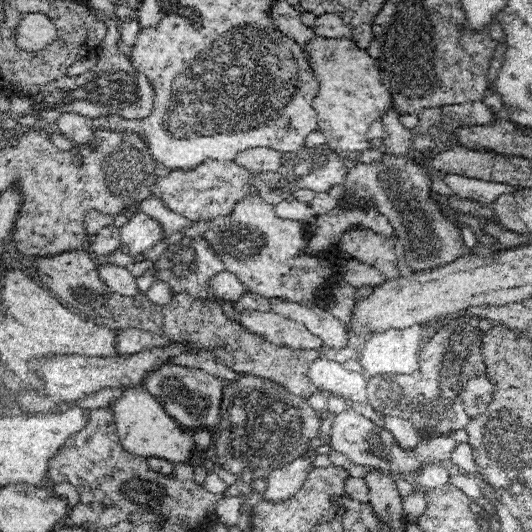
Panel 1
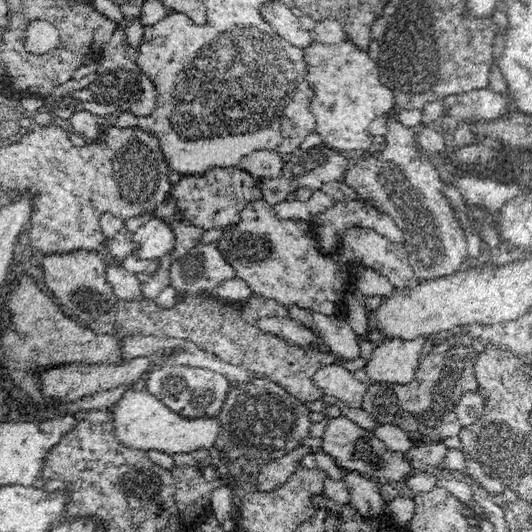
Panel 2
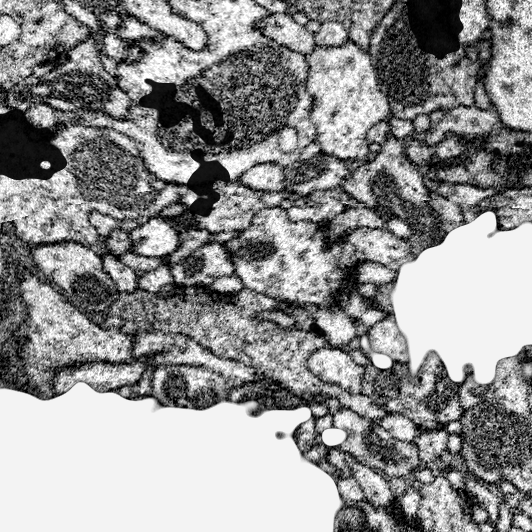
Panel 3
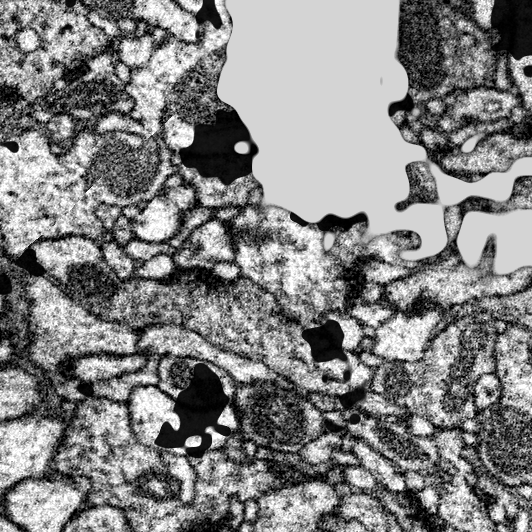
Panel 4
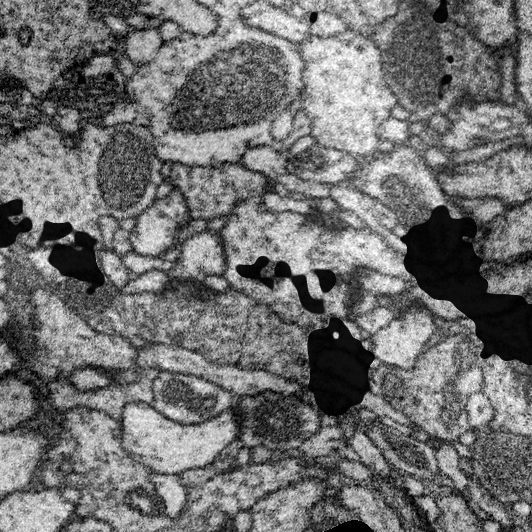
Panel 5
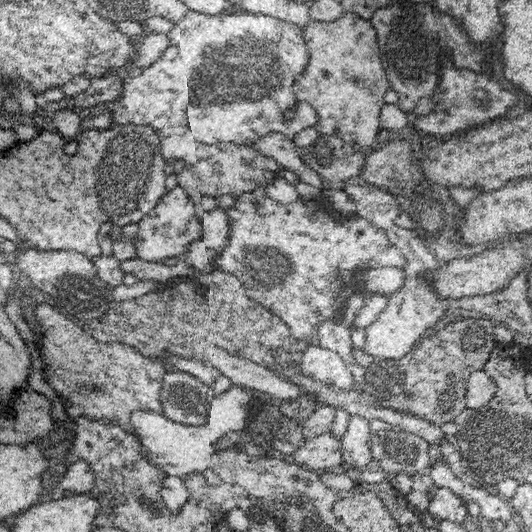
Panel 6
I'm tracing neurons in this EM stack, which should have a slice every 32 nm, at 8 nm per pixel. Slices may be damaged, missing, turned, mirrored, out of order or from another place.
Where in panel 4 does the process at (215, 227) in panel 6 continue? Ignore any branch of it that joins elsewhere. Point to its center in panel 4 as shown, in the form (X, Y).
(212, 242)

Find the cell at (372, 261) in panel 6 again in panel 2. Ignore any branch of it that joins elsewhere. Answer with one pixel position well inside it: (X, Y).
(282, 259)

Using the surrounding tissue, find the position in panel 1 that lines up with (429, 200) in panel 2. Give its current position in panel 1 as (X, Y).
(422, 198)

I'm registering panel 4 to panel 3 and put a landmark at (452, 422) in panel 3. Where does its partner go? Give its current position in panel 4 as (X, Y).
(468, 421)

